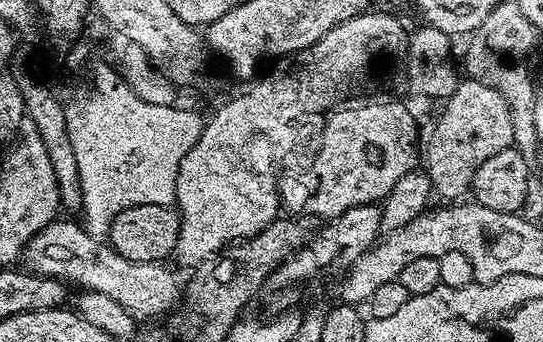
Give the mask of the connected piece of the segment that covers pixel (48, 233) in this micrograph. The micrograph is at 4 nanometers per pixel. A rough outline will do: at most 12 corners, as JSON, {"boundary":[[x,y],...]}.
{"boundary":[[62,217],[25,270],[102,293],[138,321],[179,305],[165,262],[128,261]]}

